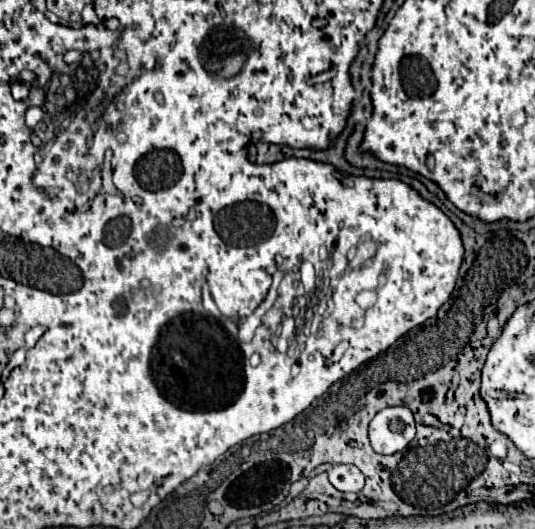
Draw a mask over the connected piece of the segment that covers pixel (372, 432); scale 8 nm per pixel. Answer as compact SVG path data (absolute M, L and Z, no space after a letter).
M385 407L369 425L369 439L375 453L393 455L405 449L415 437L413 413L407 407Z

